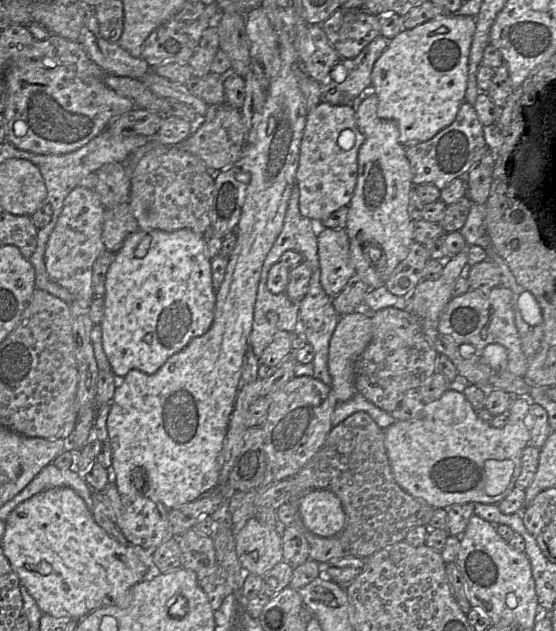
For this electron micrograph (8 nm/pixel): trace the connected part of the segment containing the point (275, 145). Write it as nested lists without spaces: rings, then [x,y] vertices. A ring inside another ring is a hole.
[[[282,64],[279,73],[270,81],[263,108],[254,116],[235,164],[250,175],[250,180],[246,185],[236,227],[236,245],[229,257],[224,280],[216,292],[212,325],[204,335],[192,339],[184,349],[168,358],[154,374],[132,369],[118,381],[107,418],[107,431],[112,447],[110,469],[115,474],[117,490],[124,500],[134,501],[143,494],[171,510],[197,500],[218,483],[224,440],[241,386],[244,358],[250,348],[249,338],[261,269],[283,228],[288,201],[296,184],[300,144],[307,115],[306,99],[297,77],[289,65]],[[136,468],[144,472],[144,487],[141,490],[133,484],[133,471]]]

